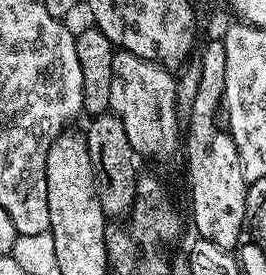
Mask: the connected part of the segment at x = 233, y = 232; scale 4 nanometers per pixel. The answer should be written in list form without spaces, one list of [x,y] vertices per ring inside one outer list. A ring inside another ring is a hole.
[[[208,58],[200,66],[200,83],[192,98],[192,111],[186,114],[186,154],[188,150],[188,190],[192,193],[192,222],[201,239],[218,244],[218,248],[235,251],[244,230],[244,217],[249,217],[248,190],[250,183],[244,179],[240,167],[240,153],[236,139],[227,129],[216,123],[216,113],[221,113],[224,96],[224,59]]]

